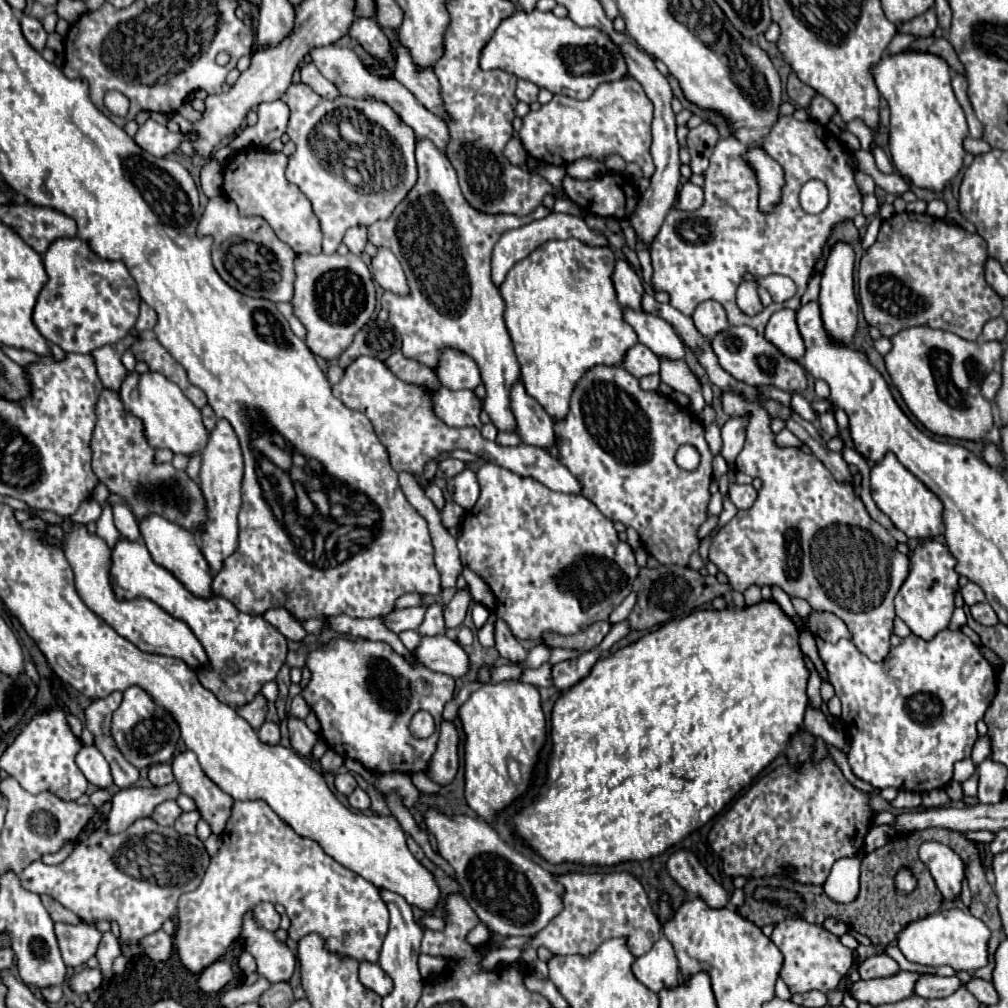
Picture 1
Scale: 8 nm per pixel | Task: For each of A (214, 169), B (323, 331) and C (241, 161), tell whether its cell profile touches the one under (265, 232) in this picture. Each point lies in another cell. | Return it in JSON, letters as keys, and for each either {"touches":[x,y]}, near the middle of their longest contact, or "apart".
{"A":{"touches":[214,196]},"B":{"touches":[295,278]},"C":{"touches":[261,218]}}

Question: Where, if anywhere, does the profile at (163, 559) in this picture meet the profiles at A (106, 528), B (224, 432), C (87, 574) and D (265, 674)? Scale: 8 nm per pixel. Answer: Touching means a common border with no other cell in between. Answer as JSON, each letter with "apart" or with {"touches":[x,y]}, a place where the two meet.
{"A":"apart","B":{"touches":[205,557]},"C":"apart","D":{"touches":[173,574]}}

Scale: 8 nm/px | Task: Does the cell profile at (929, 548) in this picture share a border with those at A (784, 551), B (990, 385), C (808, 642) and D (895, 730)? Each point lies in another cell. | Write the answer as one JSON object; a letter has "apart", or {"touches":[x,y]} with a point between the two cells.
{"A":{"touches":[899,589]},"B":"apart","C":"apart","D":{"touches":[932,638]}}

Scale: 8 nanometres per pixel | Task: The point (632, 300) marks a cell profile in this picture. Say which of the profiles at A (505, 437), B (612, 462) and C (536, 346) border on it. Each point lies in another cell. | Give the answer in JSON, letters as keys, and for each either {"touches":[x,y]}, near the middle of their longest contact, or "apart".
{"A":"apart","B":"apart","C":{"touches":[613,283]}}

